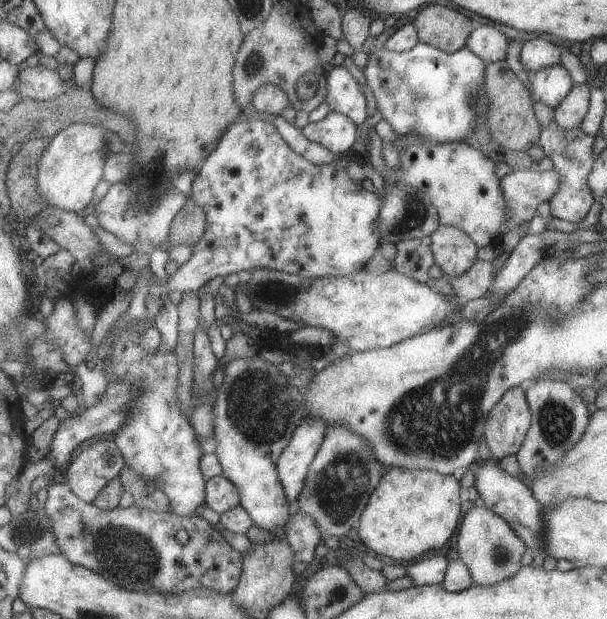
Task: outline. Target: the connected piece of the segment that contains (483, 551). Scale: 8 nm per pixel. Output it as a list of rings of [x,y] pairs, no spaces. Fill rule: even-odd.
[[[481,502],[466,514],[458,543],[461,560],[471,570],[476,583],[484,586],[494,586],[515,577],[522,570],[521,560],[530,548],[503,516]]]

